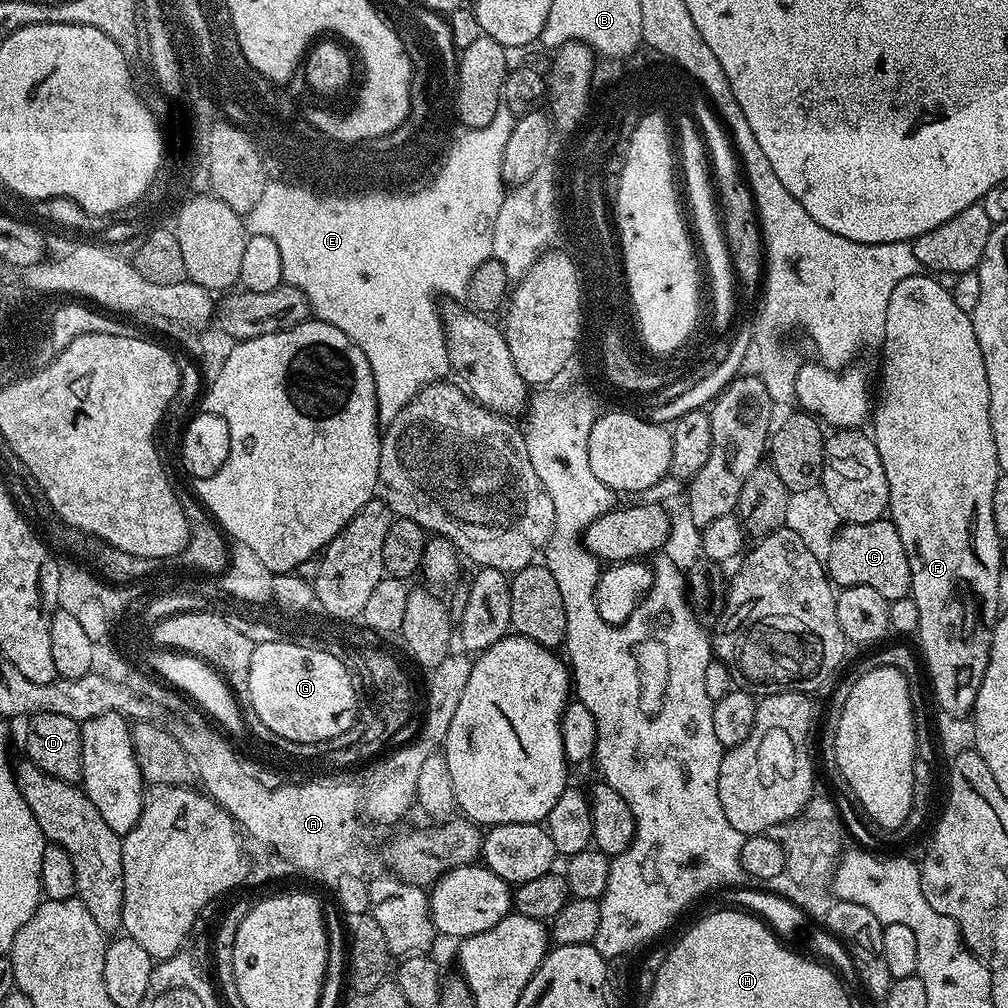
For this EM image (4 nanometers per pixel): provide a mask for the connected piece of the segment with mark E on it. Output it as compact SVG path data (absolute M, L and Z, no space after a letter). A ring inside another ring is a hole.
M502 106L494 114L494 122L481 128L461 131L461 136L456 141L451 141L444 156L448 168L444 168L444 176L440 176L440 184L436 184L432 192L424 192L424 196L412 196L412 200L388 200L388 196L368 196L368 200L312 200L308 192L296 192L296 188L270 188L267 185L262 198L258 198L258 202L246 213L246 228L249 233L274 238L278 246L278 254L282 254L284 283L293 284L308 297L311 315L342 330L342 334L346 334L346 338L350 338L350 342L354 342L354 346L358 346L358 350L366 354L366 362L370 362L370 370L374 374L376 405L380 411L381 421L387 422L394 419L426 385L435 384L437 380L445 379L449 375L444 322L441 309L436 309L436 295L463 297L467 293L468 284L475 271L481 264L492 259L494 218L498 218L498 206L502 206L506 195L506 185L502 178L502 150L506 146L506 141L510 139L510 130L514 130L515 121L516 116L513 112L507 106Z

